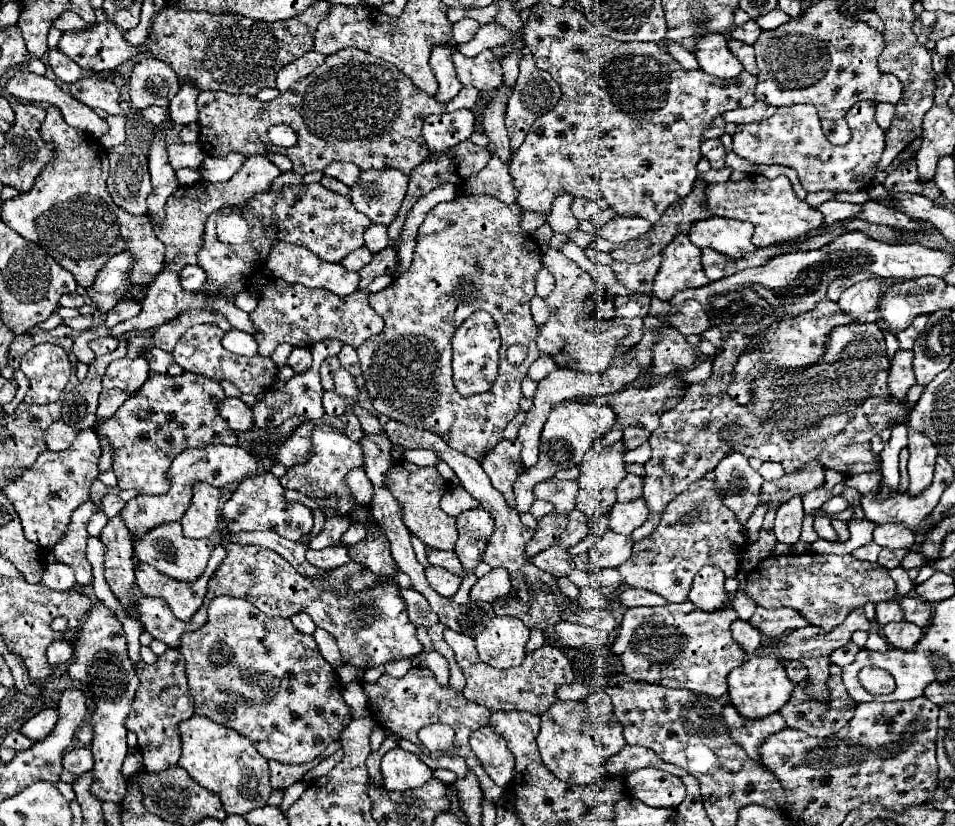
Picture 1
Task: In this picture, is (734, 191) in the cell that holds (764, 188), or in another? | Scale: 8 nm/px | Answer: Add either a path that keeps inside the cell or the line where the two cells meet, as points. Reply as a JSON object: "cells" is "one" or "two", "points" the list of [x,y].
{"cells":"one","points":[[749,187]]}

